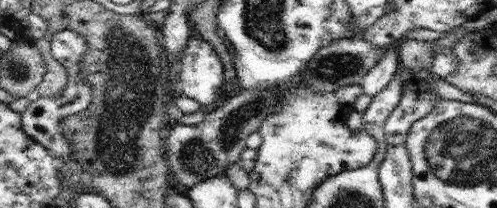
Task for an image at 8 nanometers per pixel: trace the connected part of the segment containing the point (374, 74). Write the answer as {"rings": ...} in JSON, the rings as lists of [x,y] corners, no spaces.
{"rings":[[[397,46],[386,48],[383,58],[377,62],[377,66],[367,72],[362,79],[363,93],[373,97],[384,90],[389,82],[396,78],[400,65],[400,57]]]}

